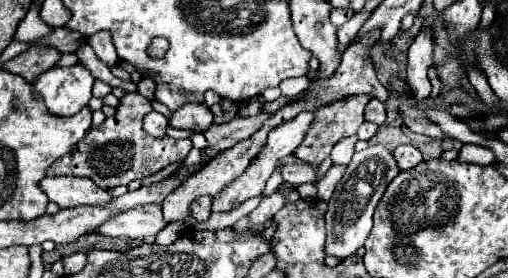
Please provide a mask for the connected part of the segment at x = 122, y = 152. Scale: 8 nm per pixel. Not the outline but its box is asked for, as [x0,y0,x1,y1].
[48,92,192,190]

